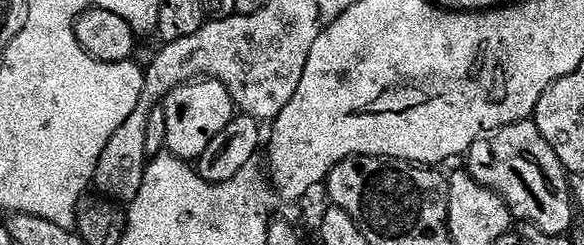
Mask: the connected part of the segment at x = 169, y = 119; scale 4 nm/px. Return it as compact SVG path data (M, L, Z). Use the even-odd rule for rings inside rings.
M199 78L191 83L181 84L178 88L171 90L164 101L162 113L166 123L165 151L169 155L175 156L178 160L194 162L204 154L204 150L208 150L208 142L212 142L212 138L216 138L216 134L220 134L220 130L224 130L224 126L228 126L228 122L234 119L236 109L234 100L228 94L228 90L224 85L219 83L218 80Z

